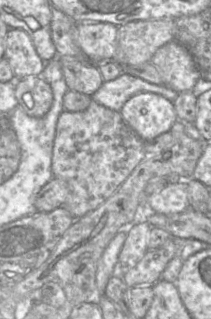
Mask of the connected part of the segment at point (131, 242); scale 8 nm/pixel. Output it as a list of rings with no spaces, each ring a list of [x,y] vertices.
[[[147,222],[134,224],[127,232],[118,257],[118,274],[135,266],[148,250],[147,241],[152,226]]]

